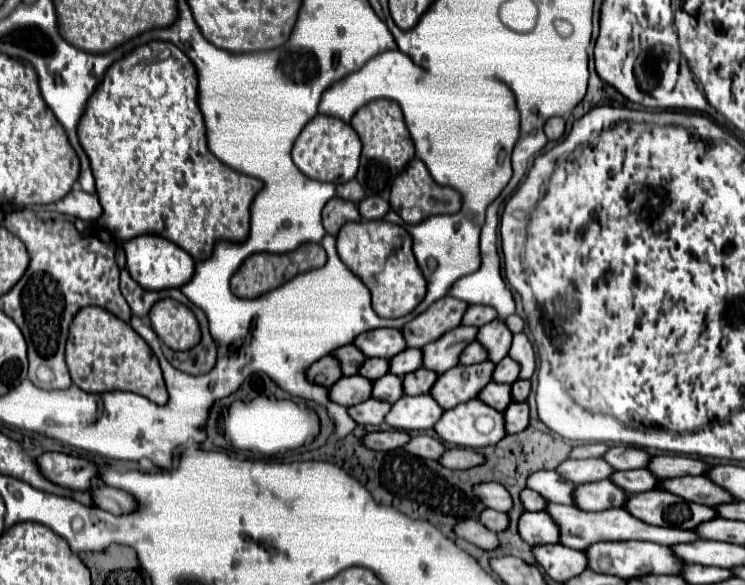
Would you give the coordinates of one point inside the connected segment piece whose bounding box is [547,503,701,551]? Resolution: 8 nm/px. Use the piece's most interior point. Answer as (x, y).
(579, 529)

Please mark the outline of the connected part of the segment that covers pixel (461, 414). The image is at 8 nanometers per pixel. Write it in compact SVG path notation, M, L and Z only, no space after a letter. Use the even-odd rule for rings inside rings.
M471 399L467 403L457 405L455 409L445 411L441 421L437 421L435 431L449 445L473 447L473 449L495 445L497 441L501 441L507 435L503 413L489 407L481 399ZM483 415L493 419L493 429L489 433L481 433L475 425L475 421Z

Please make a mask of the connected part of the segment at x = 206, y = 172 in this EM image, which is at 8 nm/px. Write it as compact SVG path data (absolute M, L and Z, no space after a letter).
M153 41L111 65L93 99L89 99L77 133L91 161L103 207L99 223L121 243L139 235L159 235L181 245L195 261L205 261L217 241L243 243L247 239L249 207L263 181L233 171L209 151L197 103L197 73L189 57L173 43Z

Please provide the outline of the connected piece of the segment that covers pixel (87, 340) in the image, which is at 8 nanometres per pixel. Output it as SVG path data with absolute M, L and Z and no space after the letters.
M85 307L73 319L67 341L67 367L73 383L87 393L131 391L147 397L157 405L167 403L167 389L149 345L133 331L133 327L113 313L97 307Z

